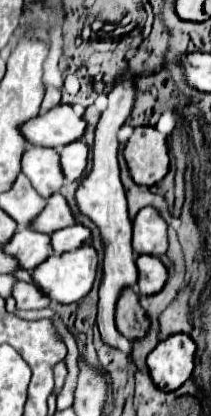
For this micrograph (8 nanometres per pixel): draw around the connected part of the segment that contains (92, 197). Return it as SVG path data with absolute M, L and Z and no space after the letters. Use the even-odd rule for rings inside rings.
M126 69L122 71L112 91L108 93L108 109L102 113L98 127L96 127L96 141L94 141L94 153L92 153L92 171L84 177L76 191L78 209L88 215L102 233L102 241L106 247L104 255L104 269L102 269L102 283L100 283L100 303L98 303L98 329L102 335L102 341L110 347L118 347L118 329L116 329L116 303L120 293L126 287L134 287L138 283L138 269L136 269L136 255L132 249L132 221L128 215L128 203L124 195L124 187L120 181L120 163L118 163L118 131L126 123L126 119L132 113L132 107L138 97L138 77Z

